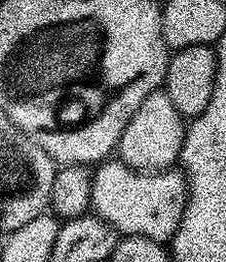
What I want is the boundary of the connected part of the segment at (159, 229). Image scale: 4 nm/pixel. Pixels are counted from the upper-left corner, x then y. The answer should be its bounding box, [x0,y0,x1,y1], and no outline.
[91,158,187,245]

